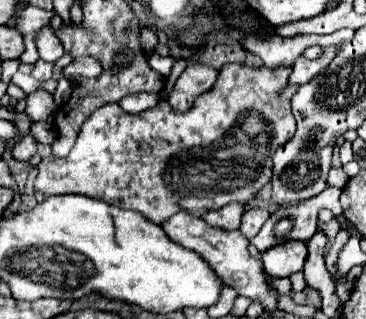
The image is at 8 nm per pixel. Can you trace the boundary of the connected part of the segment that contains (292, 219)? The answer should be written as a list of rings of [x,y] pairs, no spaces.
[[[328,186],[318,196],[304,200],[298,206],[286,206],[276,210],[264,228],[250,240],[258,248],[258,252],[266,252],[278,244],[288,240],[302,240],[308,242],[318,228],[318,212],[323,208],[332,208],[335,217],[343,214],[343,209],[338,202],[342,190]]]

